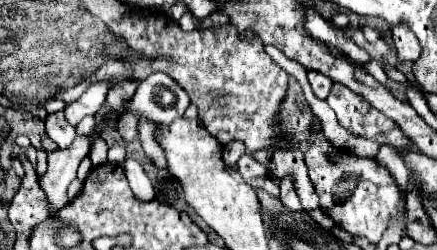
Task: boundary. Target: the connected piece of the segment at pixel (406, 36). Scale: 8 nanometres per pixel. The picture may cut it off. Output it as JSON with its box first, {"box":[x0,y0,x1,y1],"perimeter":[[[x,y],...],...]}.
{"box":[393,23,419,61],"perimeter":[[[407,23],[393,25],[393,43],[397,49],[397,57],[401,61],[415,61],[419,57],[419,41],[415,33],[407,27]]]}

